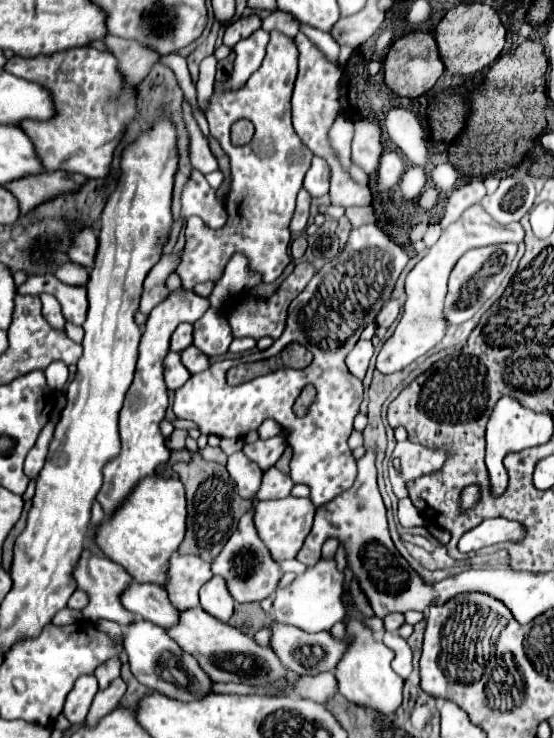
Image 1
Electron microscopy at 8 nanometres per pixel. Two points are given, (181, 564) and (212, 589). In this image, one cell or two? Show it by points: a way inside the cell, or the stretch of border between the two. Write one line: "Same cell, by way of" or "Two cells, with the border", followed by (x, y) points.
Two cells, with the border (200, 605), (200, 589), (203, 587), (203, 584), (207, 582), (207, 580), (210, 580), (214, 576)

